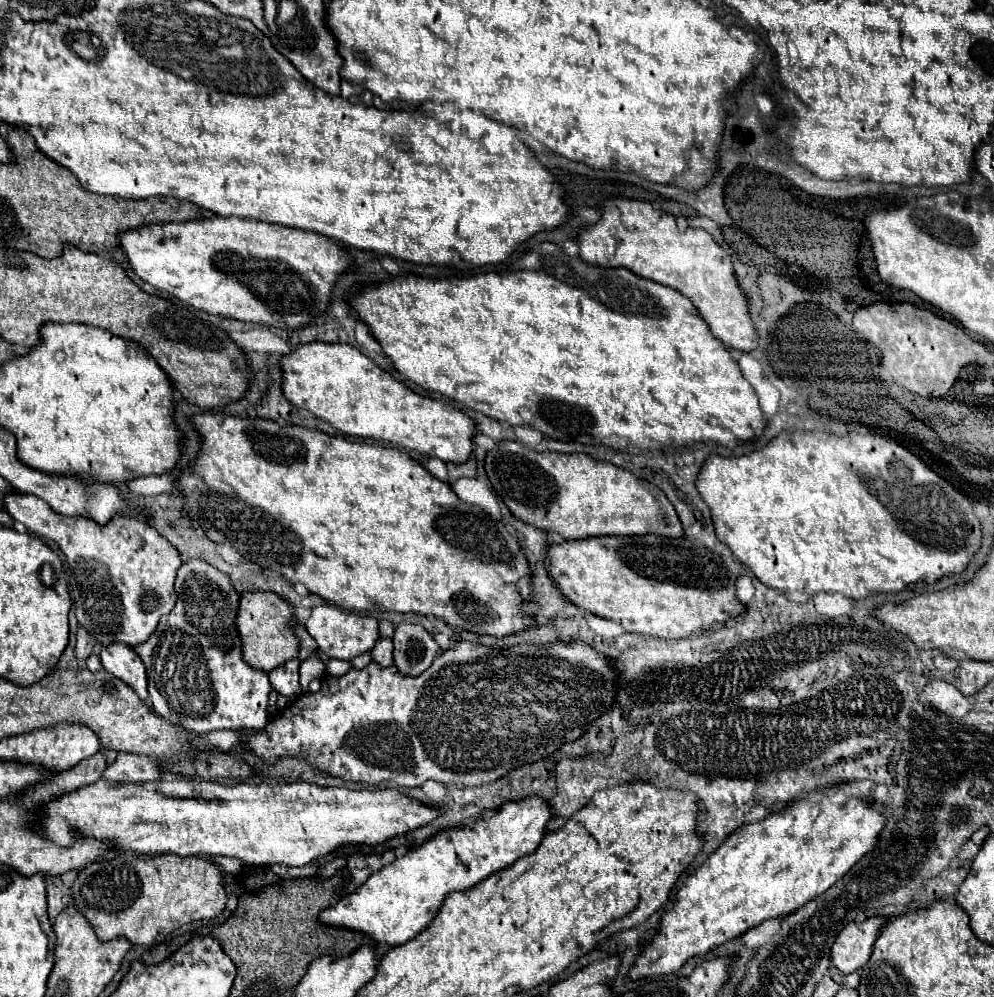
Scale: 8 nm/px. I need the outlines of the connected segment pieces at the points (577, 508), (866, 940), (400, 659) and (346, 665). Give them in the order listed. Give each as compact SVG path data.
M498 442L498 446L486 456L486 474L492 482L492 490L504 500L510 512L536 528L556 532L566 540L582 540L592 536L640 536L656 534L666 538L680 538L684 534L682 522L660 488L652 488L646 480L640 480L632 472L618 468L610 462L598 462L586 454L560 454L560 452L536 452L520 442Z
M872 916L872 918L866 918L864 922L848 924L838 934L832 946L832 964L844 974L850 974L862 968L870 960L872 946L880 930L886 926L886 922L888 918L884 916Z
M398 624L394 630L394 666L404 676L420 676L436 658L438 644L418 624Z
M328 658L326 662L326 674L336 674L336 676L342 676L344 672L350 670L350 662L344 662L344 660L334 660L334 658Z

